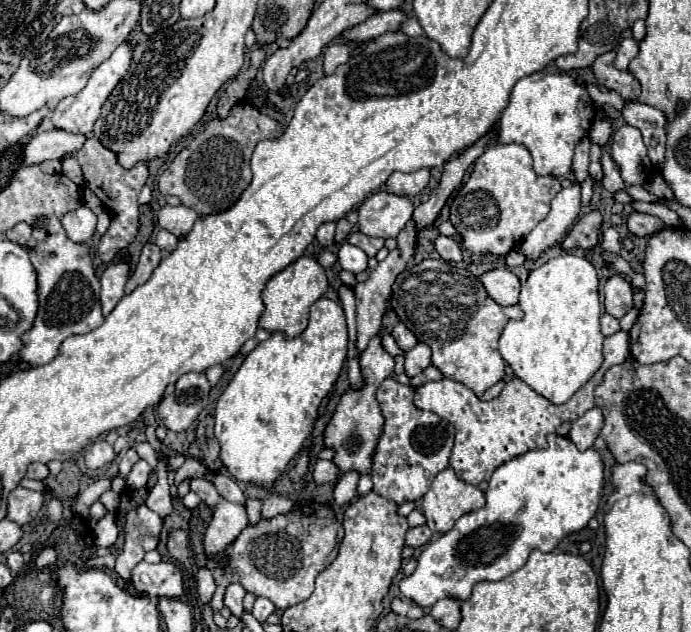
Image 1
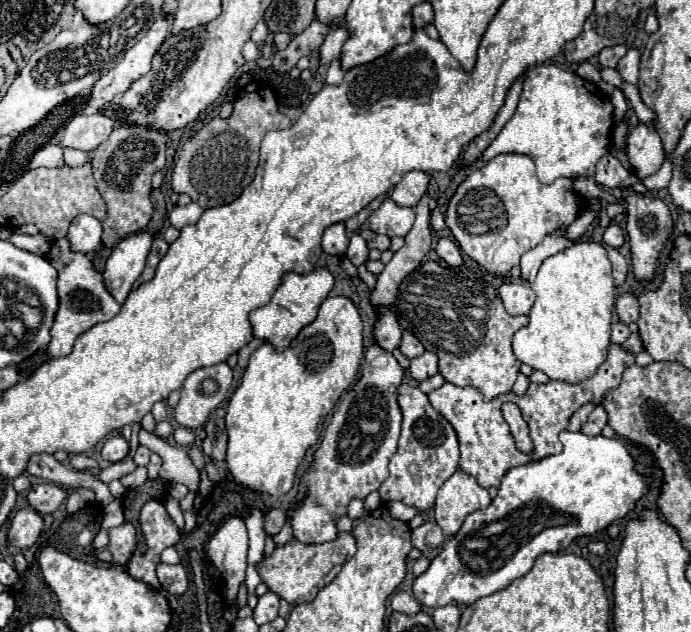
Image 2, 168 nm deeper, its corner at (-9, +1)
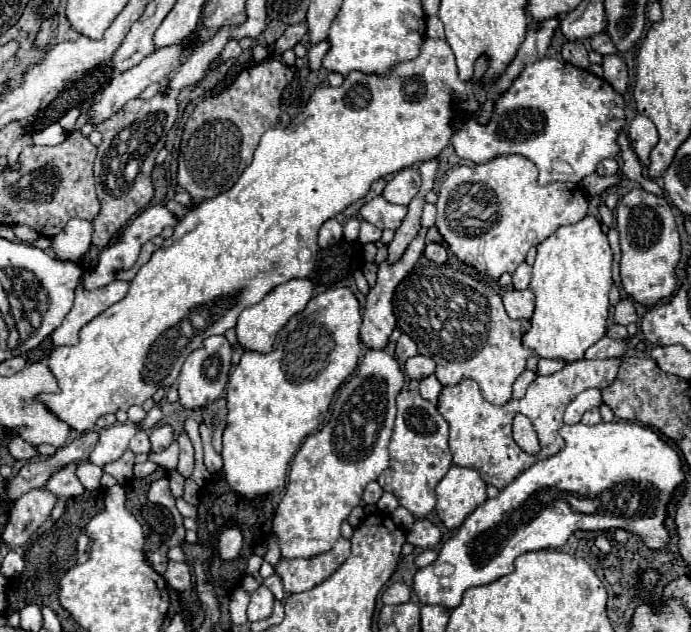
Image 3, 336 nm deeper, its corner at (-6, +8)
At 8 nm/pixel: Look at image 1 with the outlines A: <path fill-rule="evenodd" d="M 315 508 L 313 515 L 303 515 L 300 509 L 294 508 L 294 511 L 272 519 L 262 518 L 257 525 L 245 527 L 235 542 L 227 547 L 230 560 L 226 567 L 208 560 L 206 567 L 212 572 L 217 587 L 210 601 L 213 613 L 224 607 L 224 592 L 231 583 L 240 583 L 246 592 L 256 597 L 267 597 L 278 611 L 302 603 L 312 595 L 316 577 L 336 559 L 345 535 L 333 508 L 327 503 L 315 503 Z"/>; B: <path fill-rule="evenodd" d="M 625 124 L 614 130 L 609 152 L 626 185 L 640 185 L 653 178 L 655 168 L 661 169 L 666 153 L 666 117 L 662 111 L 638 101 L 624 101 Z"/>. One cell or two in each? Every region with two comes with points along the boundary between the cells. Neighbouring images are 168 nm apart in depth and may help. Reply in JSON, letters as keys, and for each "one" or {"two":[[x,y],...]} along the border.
{"A":"one","B":{"two":[[625,124],[634,126],[641,133],[648,158],[655,167]]}}

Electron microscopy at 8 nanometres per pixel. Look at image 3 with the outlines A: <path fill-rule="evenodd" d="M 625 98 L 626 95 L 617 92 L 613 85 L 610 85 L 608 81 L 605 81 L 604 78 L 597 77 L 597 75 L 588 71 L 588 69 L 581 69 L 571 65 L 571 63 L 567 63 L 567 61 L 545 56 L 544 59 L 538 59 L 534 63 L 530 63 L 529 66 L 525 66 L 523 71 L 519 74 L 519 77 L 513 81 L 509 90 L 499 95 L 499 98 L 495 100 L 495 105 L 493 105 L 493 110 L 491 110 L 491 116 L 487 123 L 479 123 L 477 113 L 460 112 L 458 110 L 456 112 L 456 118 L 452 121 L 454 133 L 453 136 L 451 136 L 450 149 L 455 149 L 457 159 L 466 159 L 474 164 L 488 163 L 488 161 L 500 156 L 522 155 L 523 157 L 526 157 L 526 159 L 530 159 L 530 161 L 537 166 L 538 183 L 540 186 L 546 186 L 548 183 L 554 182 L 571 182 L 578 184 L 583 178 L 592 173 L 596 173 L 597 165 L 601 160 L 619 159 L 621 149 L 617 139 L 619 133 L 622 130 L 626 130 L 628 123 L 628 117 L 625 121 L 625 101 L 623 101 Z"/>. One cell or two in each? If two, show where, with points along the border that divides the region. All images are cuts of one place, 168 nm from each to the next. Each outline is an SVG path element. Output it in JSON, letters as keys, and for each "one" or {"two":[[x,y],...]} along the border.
{"A":"one"}

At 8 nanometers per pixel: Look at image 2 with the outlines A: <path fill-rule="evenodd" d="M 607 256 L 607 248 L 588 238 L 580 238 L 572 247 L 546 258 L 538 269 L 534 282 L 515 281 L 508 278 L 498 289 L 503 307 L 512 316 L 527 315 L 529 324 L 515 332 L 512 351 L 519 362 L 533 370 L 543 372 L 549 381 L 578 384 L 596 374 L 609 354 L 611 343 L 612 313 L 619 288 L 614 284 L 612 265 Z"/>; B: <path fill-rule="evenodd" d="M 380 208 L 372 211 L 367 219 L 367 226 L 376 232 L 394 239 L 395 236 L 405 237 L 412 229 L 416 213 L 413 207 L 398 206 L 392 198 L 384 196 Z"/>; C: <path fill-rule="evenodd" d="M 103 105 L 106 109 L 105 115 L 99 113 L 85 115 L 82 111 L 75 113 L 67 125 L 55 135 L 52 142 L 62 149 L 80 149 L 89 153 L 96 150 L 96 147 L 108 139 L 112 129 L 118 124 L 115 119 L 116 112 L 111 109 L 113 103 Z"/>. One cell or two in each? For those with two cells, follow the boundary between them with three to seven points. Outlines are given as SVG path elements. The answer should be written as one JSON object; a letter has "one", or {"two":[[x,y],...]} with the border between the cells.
{"A":{"two":[[531,283],[530,286],[535,293],[535,297],[527,315]]},"B":"one","C":"one"}

